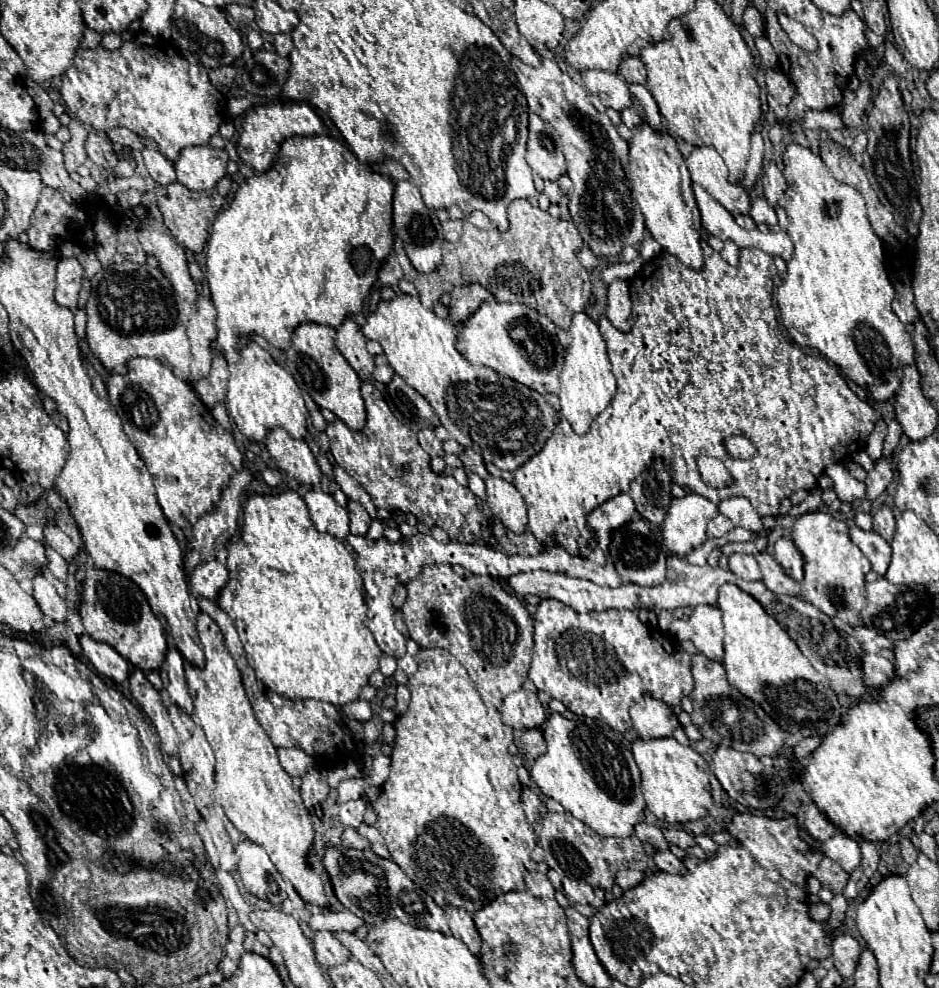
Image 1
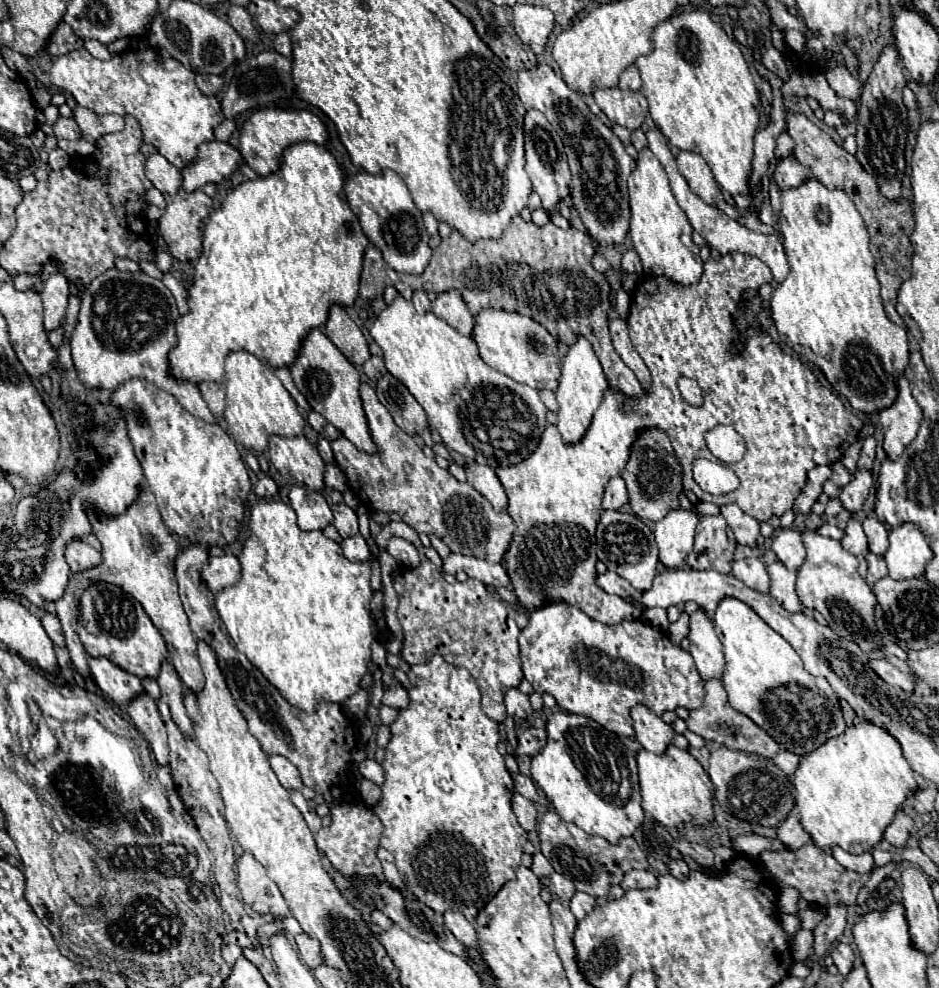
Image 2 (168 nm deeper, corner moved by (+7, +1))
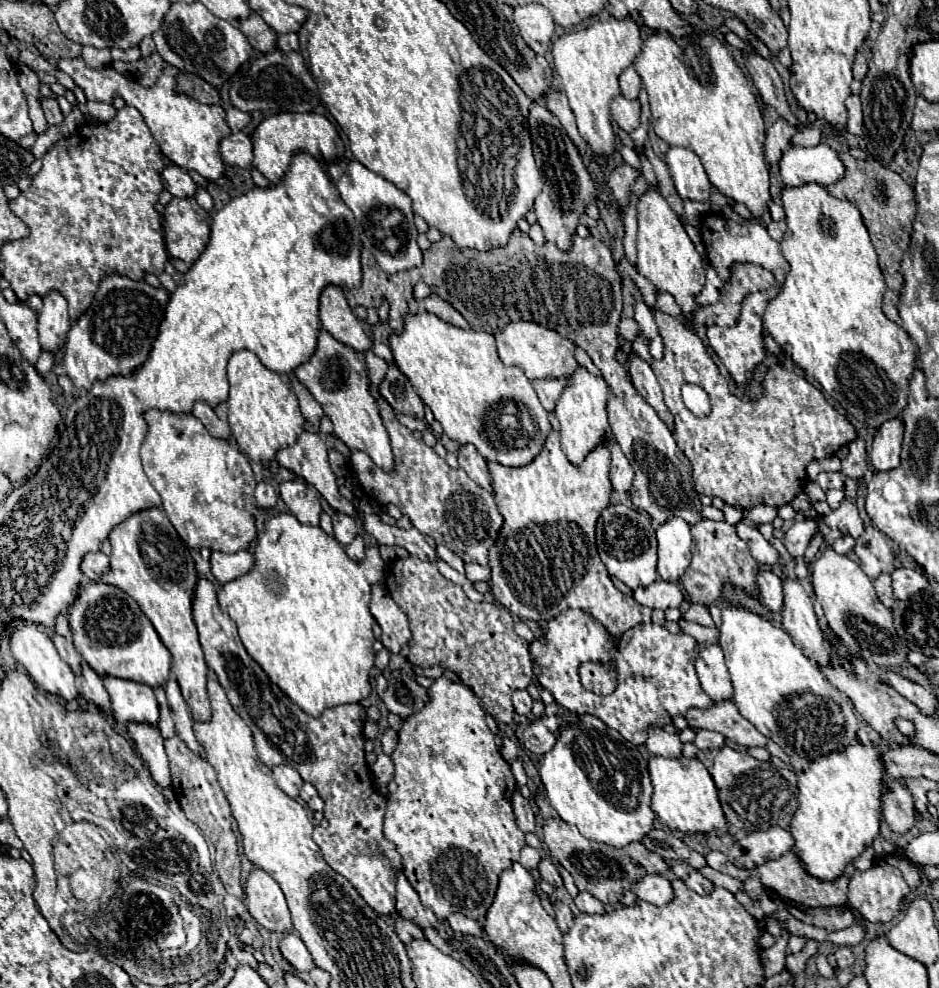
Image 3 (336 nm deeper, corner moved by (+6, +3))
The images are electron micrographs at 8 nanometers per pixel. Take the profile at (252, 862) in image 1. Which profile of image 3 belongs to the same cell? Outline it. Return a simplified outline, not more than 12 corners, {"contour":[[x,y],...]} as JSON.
{"contour":[[255,867],[245,905],[267,931],[291,931],[277,881]]}

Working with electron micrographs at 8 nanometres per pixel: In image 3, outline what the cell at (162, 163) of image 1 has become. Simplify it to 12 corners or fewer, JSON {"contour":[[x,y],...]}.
{"contour":[[177,165],[161,171],[163,187],[173,197],[197,191],[189,173]]}

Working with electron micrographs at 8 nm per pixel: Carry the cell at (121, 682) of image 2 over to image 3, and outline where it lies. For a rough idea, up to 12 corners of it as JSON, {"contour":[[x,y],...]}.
{"contour":[[103,675],[117,723],[155,725],[159,705],[149,685]]}

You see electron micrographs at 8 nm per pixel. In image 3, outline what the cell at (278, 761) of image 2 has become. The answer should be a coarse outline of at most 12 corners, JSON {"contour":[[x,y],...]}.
{"contour":[[277,765],[273,775],[289,797],[299,797],[303,779],[295,767]]}

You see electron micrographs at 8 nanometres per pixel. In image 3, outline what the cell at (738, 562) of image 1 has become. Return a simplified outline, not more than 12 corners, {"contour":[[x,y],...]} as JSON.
{"contour":[[769,571],[755,573],[755,587],[763,603],[781,611],[781,579]]}

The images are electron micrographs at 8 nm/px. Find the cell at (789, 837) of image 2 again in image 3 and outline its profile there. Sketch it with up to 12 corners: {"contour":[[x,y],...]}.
{"contour":[[787,829],[753,831],[727,859],[753,869],[779,859],[795,845]]}

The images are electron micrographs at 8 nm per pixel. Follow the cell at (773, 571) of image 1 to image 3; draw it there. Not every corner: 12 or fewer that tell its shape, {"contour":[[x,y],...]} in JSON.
{"contour":[[783,579],[781,625],[815,663],[829,663],[813,603]]}

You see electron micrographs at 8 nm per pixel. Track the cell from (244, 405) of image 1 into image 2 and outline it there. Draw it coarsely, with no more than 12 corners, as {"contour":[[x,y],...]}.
{"contour":[[248,351],[226,357],[218,425],[254,453],[306,419],[274,371]]}

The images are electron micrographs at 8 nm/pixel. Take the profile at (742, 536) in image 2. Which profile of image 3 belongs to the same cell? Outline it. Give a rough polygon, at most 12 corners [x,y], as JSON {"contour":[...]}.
{"contour":[[735,525],[737,535],[747,543],[761,565],[775,565],[779,553],[757,531],[757,527]]}

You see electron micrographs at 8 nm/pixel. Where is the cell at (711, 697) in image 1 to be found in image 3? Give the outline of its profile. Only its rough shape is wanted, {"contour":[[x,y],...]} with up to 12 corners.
{"contour":[[731,699],[691,709],[691,729],[717,731],[741,747],[765,747],[789,763],[781,747],[741,717]]}

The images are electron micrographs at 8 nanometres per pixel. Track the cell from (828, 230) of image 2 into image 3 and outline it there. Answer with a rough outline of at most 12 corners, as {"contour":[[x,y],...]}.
{"contour":[[783,189],[791,269],[765,329],[869,427],[917,347],[881,311],[863,217]]}

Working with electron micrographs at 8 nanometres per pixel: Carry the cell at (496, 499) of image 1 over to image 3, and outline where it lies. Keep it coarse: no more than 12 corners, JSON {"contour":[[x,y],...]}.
{"contour":[[473,445],[457,453],[461,469],[483,489],[493,493],[487,461]]}

